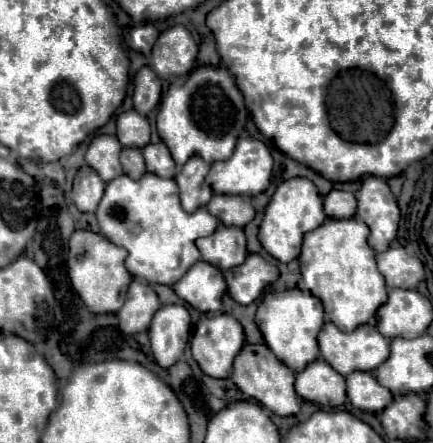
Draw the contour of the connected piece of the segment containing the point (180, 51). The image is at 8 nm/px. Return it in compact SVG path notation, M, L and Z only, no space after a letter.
M173 25L159 35L153 45L151 69L167 79L171 75L185 75L195 65L197 43L183 25Z

